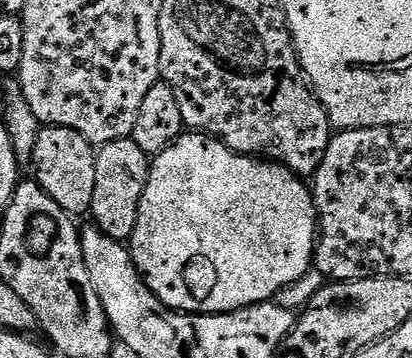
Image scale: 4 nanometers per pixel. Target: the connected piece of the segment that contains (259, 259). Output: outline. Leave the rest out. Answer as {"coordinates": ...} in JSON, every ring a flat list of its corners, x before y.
{"coordinates":[[193,131,183,132,173,144,169,145,162,153,153,158,150,166,150,178,146,181,144,187,144,195,142,196,142,206,138,208,138,218,136,219,136,227,134,233,130,236,128,248,130,254,134,257,134,265,138,268,138,272,146,278,146,286,157,295,161,301,166,304,169,309,177,309,179,313,197,313,199,315,209,315,212,313,235,313,237,309,247,309,249,305,258,305,261,301,268,301,277,298,277,293,281,289,286,289,289,285,294,285,306,272,311,272,312,262,314,259,314,250,316,248,316,234,319,232,318,210,314,207,314,194,311,186,307,184,303,178,297,173,293,173,288,167,278,164,277,161,268,161,256,157,246,157,243,153,237,153,229,149,222,141,216,140,214,137,209,137,207,133,196,133]]}

